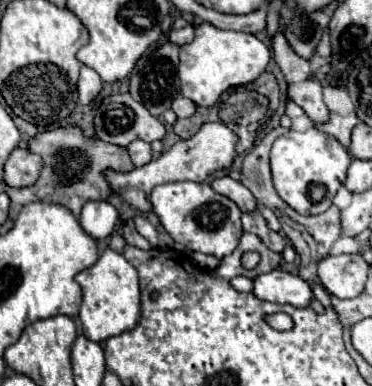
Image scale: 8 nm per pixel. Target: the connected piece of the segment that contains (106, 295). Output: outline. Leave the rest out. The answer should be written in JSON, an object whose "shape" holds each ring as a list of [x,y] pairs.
{"shape":[[[106,248],[94,266],[76,274],[76,282],[82,286],[82,306],[78,318],[88,340],[104,342],[132,330],[140,322],[140,288],[136,268],[132,268],[122,254]]]}

